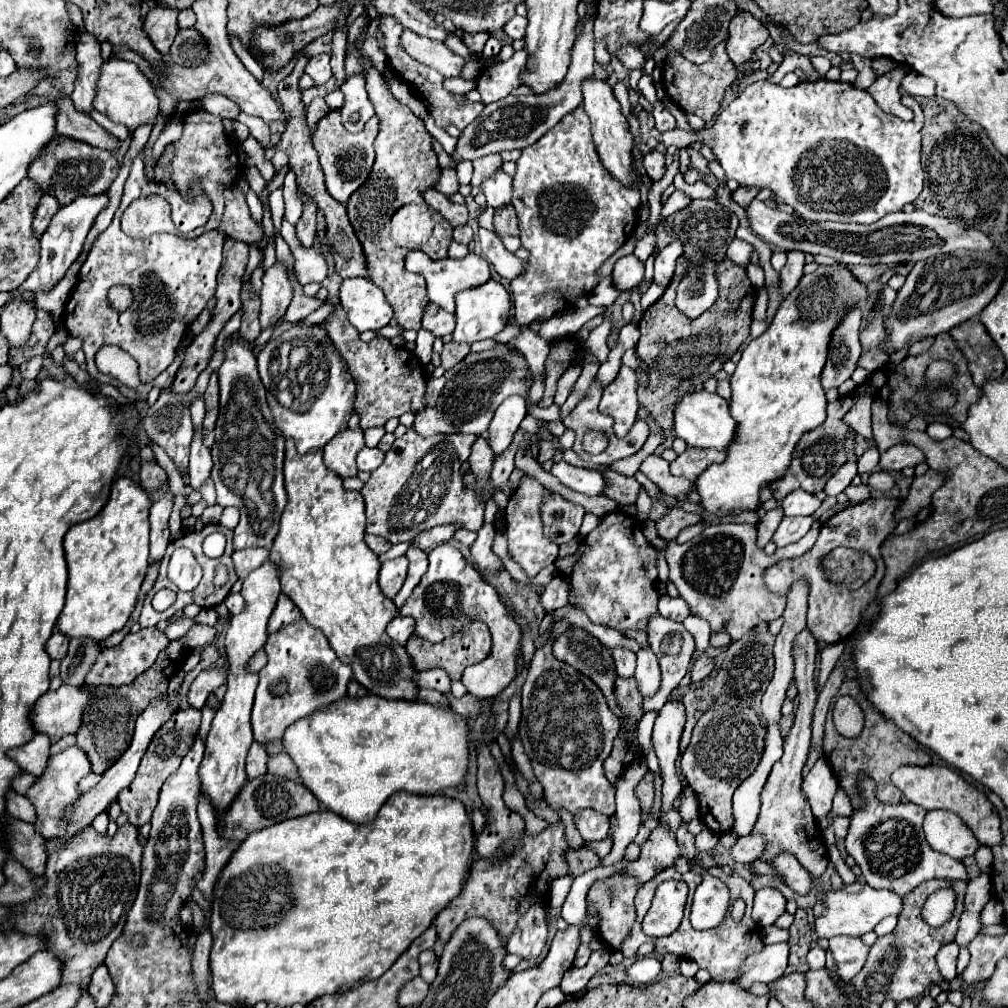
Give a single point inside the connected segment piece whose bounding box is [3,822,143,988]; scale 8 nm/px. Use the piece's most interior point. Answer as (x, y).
(91, 881)

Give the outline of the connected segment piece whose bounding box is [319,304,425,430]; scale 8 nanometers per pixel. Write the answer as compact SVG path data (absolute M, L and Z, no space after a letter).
M335 304L333 312L327 320L319 324L327 330L329 340L345 358L351 376L355 378L357 398L355 398L355 412L361 418L361 428L385 426L385 422L393 416L401 416L403 412L419 412L423 408L423 394L425 394L425 368L415 354L405 348L397 348L391 344L389 338L377 336L371 342L363 342L355 326L347 322L343 314L343 306Z

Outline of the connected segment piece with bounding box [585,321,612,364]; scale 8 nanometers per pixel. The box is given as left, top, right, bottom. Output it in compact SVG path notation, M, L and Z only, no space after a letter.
M609 321L601 323L589 333L586 346L597 356L598 361L602 364L607 360L610 349L607 347L606 340L610 333L612 324Z

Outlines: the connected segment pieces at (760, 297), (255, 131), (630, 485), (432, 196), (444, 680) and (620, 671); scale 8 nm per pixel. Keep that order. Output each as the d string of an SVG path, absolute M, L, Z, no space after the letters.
M761 288L761 290L757 290L757 300L755 300L755 306L753 306L753 318L763 320L765 310L767 310L767 292Z
M241 112L236 118L239 122L245 124L250 131L250 134L256 138L256 140L266 148L270 141L270 128L261 118L253 117Z
M605 472L605 496L613 498L617 504L625 506L625 504L635 504L641 492L641 484L635 478L627 478L621 476L617 472Z
M431 188L431 190L425 192L425 200L427 200L427 204L429 204L431 208L435 208L453 228L467 224L467 220L469 220L467 206L461 206L461 204L451 202L445 194L437 192L435 188Z
M433 668L433 670L423 670L423 672L417 672L413 676L413 682L419 686L419 688L435 688L439 692L449 692L449 676L445 670L441 668Z
M617 648L617 650L613 650L613 660L615 660L617 676L633 678L633 674L635 674L635 654L633 652L629 652L625 648Z

